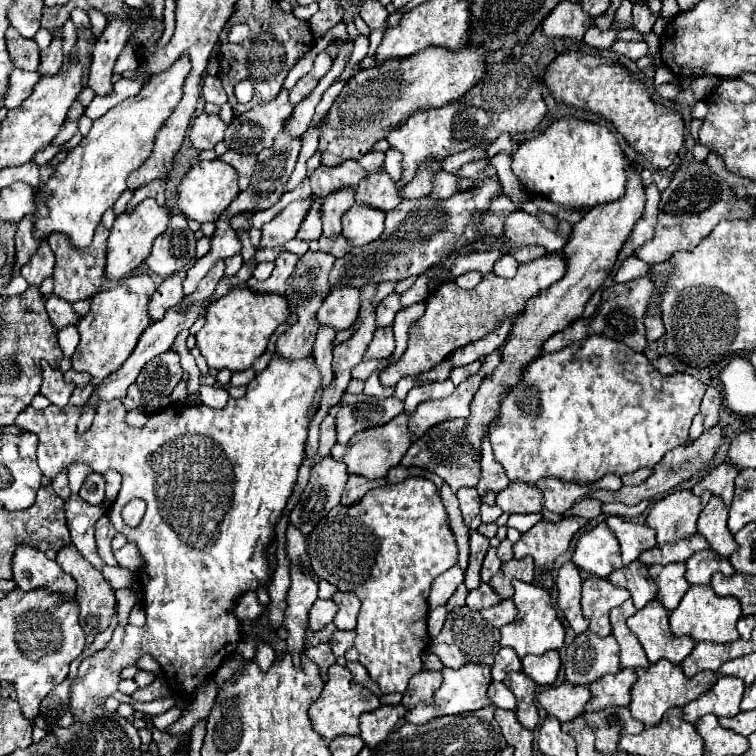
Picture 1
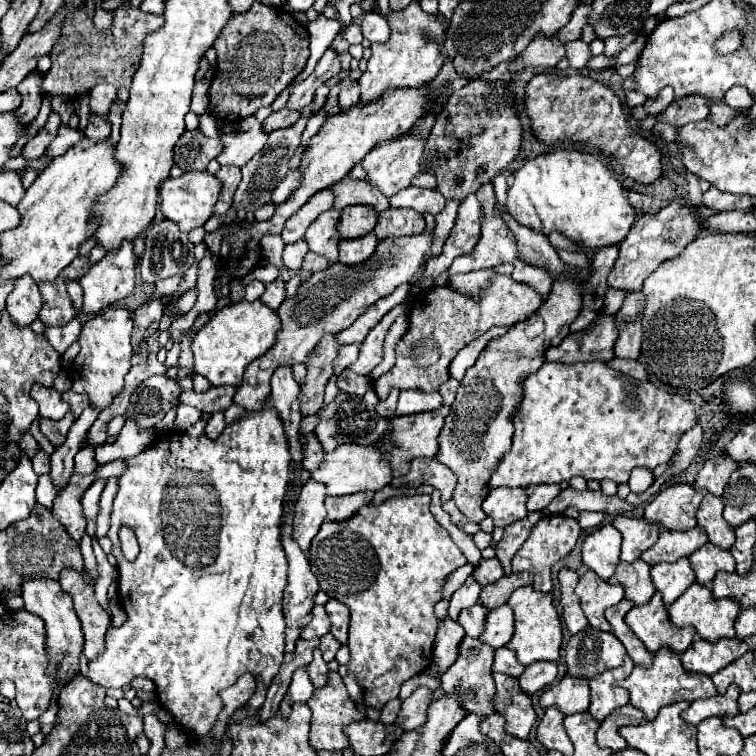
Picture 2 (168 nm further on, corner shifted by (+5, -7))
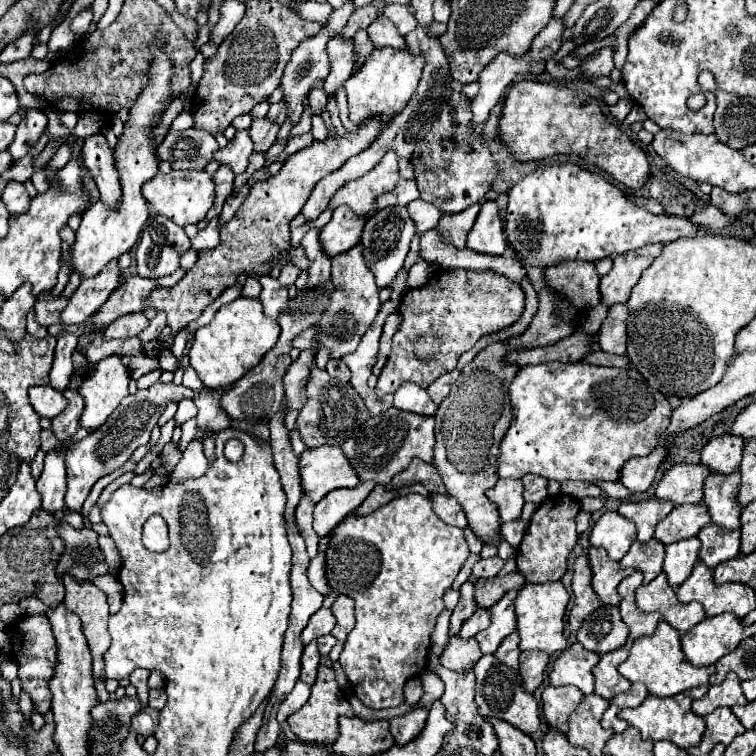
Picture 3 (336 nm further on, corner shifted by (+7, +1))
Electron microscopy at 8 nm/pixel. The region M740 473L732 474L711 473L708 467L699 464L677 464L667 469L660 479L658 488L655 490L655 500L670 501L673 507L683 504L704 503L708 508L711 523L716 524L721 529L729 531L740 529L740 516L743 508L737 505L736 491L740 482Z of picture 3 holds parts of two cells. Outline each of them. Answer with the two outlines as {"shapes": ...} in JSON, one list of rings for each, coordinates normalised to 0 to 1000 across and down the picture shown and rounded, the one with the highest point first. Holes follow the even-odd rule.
{"shapes":[[[[896,614],[882,620],[866,648],[866,661],[886,663],[890,671],[930,663],[930,643],[940,623],[925,614]]],[[[940,626],[930,643],[930,663],[937,672],[940,692],[964,702],[979,700],[979,683],[983,672],[975,668],[974,649],[979,638],[979,626]]]]}

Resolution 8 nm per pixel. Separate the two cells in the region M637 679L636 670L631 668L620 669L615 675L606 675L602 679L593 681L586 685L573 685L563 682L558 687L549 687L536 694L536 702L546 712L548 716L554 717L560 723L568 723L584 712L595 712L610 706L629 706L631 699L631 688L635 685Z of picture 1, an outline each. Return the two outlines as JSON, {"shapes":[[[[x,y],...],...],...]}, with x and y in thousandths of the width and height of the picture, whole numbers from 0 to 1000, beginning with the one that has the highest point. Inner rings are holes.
{"shapes":[[[[820,885],[813,893],[802,893],[778,906],[782,925],[772,942],[787,942],[807,934],[832,934],[835,910],[843,898],[841,886]]],[[[745,902],[738,909],[726,909],[709,918],[709,929],[725,947],[733,948],[741,956],[751,956],[772,943],[775,930],[782,925],[775,906],[758,906]]]]}

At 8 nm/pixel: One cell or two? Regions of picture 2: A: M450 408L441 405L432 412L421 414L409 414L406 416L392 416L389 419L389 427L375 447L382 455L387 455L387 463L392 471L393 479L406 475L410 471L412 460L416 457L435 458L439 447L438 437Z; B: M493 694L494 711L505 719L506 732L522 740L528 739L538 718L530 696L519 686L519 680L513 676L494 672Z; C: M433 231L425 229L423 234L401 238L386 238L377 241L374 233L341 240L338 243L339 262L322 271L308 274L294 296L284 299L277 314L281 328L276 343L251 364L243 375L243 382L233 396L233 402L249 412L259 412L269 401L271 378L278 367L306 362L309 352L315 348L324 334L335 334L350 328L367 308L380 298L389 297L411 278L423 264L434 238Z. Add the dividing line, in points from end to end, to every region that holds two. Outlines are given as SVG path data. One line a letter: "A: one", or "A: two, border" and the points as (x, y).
A: one
B: one
C: two, border (379, 241), (373, 253), (364, 261), (351, 265), (339, 262)

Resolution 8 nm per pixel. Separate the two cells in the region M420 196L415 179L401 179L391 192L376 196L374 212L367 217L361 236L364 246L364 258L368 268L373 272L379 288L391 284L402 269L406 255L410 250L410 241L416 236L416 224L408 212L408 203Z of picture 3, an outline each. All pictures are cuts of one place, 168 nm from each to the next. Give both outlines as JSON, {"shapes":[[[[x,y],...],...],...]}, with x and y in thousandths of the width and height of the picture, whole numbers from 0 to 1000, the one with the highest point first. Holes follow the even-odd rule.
{"shapes":[[[[530,237],[517,254],[497,259],[495,278],[507,278],[519,272],[538,274],[540,269],[556,259],[549,237]]],[[[519,272],[507,278],[495,278],[489,287],[485,287],[478,312],[478,323],[481,325],[481,341],[487,354],[493,360],[497,376],[501,381],[517,376],[520,369],[532,356],[537,337],[542,331],[542,319],[550,312],[550,296],[540,275],[534,272]]]]}

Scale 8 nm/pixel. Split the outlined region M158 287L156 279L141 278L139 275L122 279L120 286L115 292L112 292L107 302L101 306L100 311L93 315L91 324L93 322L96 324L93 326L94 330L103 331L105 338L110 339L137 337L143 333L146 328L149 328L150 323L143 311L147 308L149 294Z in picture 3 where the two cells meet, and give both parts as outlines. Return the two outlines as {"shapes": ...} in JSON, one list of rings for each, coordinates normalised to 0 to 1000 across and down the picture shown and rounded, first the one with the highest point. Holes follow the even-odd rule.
{"shapes":[[[[184,364],[161,369],[159,378],[148,386],[132,411],[123,417],[124,437],[136,438],[148,425],[172,413],[187,413],[194,407],[194,397],[201,384],[209,381],[206,369],[187,368]]],[[[172,413],[153,421],[139,435],[136,440],[139,447],[164,448],[181,446],[185,440],[197,434],[198,423],[193,421],[193,415],[187,413]]]]}

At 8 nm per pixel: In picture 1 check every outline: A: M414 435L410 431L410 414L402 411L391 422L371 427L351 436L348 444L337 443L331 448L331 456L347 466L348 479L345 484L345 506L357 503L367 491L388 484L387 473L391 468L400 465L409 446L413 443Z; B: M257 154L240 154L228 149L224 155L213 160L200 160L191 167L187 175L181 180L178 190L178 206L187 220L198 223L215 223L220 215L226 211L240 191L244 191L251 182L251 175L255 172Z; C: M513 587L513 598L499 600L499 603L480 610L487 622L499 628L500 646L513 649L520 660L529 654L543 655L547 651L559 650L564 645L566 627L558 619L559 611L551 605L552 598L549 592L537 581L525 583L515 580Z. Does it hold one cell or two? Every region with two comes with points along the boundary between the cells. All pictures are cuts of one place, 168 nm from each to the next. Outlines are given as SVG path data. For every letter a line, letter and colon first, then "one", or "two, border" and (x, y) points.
A: two, border (348, 474), (361, 474), (370, 479), (385, 477)
B: two, border (219, 158), (227, 162), (234, 169), (240, 190)
C: two, border (513, 598), (512, 601), (516, 608), (516, 614), (512, 621), (499, 628)

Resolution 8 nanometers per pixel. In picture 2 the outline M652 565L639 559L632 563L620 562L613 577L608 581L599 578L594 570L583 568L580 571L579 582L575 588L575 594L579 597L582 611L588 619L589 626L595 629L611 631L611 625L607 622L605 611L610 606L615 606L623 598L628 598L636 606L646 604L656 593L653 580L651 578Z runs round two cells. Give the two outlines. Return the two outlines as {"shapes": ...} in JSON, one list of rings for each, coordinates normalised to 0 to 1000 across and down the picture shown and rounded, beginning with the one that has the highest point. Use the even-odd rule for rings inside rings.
{"shapes":[[[[845,739],[836,745],[820,743],[806,772],[823,772],[827,778],[827,791],[841,802],[854,799],[868,784],[861,765],[862,747]]],[[[771,751],[767,755],[761,786],[766,790],[770,808],[778,819],[779,828],[808,835],[808,827],[803,823],[800,808],[827,791],[825,775],[823,772],[806,772],[804,769],[792,765],[786,754]]]]}

